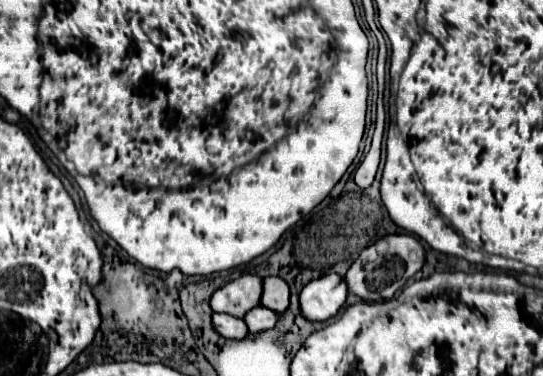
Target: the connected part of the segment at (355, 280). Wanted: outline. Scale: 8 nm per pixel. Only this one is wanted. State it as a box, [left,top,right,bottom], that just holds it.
[344,234,426,302]

